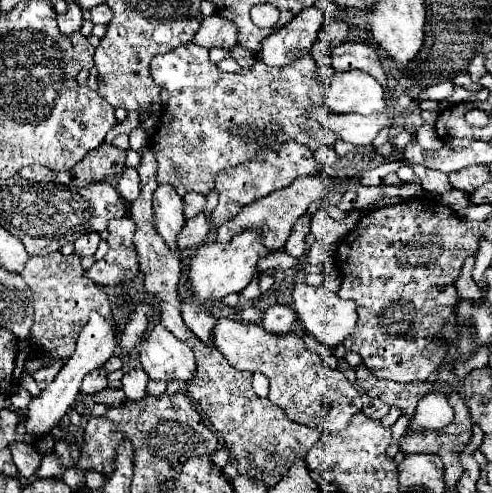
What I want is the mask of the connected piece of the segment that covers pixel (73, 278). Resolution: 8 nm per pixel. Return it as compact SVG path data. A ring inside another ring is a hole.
M53 252L47 256L31 256L25 270L21 272L21 278L31 288L35 302L35 316L31 334L27 338L25 362L35 358L43 358L45 366L57 360L65 362L73 354L75 340L81 328L87 324L89 314L95 310L97 314L103 314L103 318L111 316L109 296L101 286L85 276L81 260L75 254L63 256L61 252Z

